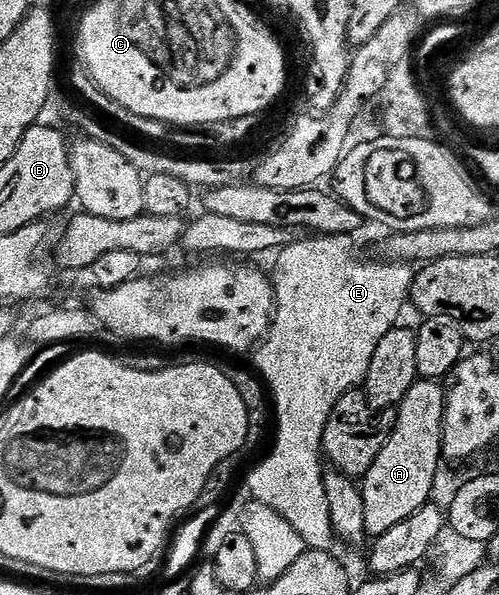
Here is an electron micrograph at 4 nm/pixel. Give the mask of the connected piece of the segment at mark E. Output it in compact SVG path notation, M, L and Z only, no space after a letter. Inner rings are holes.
M347 234L300 236L275 255L276 271L270 274L274 287L272 325L254 350L255 369L266 383L274 403L276 443L268 458L247 471L248 490L255 501L274 508L274 512L302 536L309 550L331 551L334 543L330 504L326 504L325 467L320 466L324 429L330 412L334 412L334 404L342 400L347 390L357 389L363 383L370 360L374 360L378 340L401 321L404 302L406 306L412 293L414 270L411 265L387 260L371 262L356 251L352 241Z

